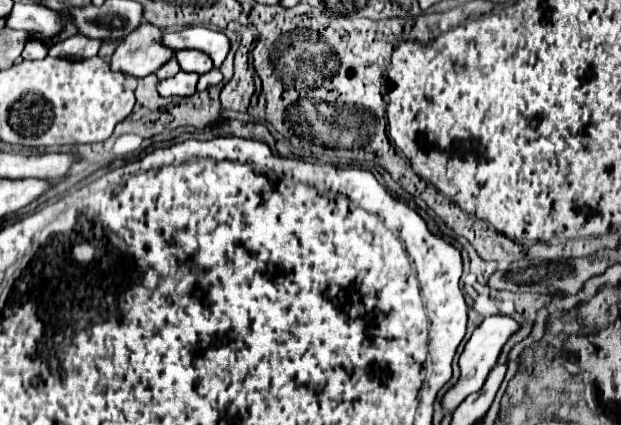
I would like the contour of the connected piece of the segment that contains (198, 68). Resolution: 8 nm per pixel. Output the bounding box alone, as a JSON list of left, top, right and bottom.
[177,50,213,74]

